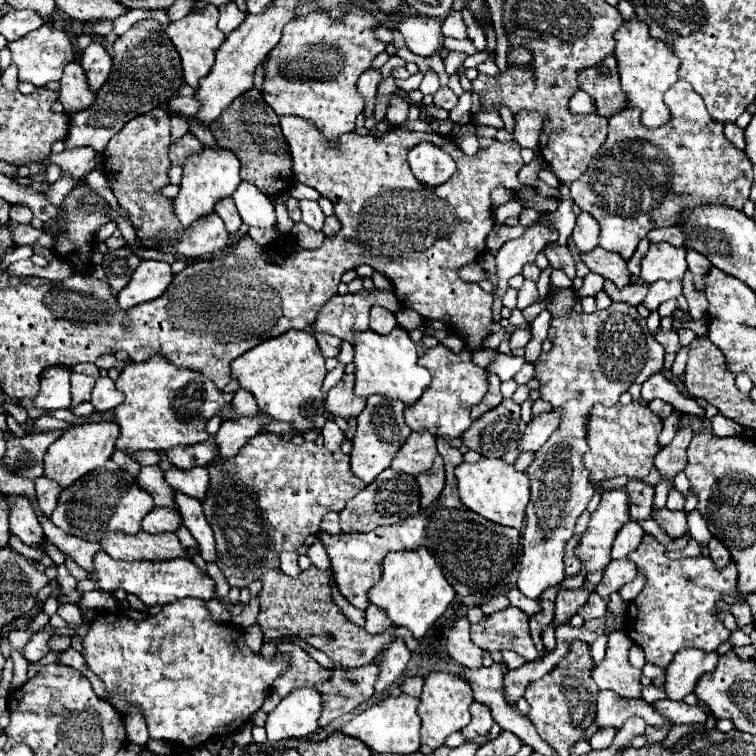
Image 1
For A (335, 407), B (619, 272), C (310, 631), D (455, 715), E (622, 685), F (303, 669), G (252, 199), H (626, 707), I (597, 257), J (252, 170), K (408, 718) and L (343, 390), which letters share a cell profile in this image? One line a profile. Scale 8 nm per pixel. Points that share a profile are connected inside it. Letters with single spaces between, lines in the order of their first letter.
A L
B I
C
D
E
F
G
H
J
K

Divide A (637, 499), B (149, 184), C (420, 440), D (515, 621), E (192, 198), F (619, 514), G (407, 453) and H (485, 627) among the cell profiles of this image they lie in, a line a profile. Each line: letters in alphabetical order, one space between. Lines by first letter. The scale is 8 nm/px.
A
B
C G
D H
E
F

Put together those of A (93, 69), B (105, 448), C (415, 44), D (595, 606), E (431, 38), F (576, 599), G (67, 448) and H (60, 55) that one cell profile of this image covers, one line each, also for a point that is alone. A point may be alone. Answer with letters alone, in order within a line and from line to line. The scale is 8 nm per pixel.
A
B G
C E
D
F
H

